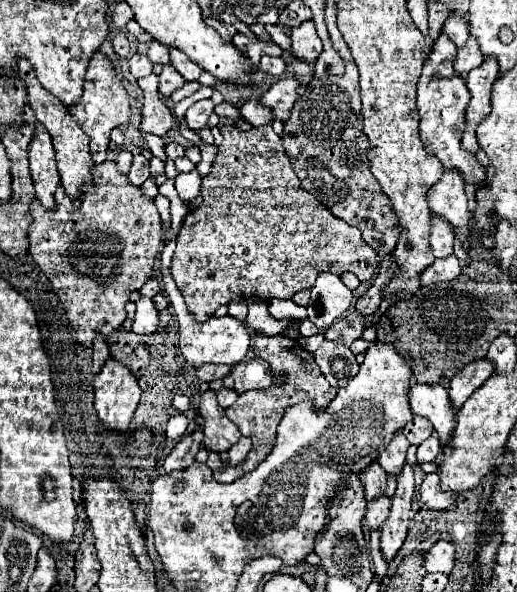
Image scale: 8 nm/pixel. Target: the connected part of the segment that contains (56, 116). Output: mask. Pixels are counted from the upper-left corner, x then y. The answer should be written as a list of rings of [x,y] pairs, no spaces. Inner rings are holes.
[[[25,57],[17,59],[17,71],[21,73],[23,81],[25,81],[25,87],[27,87],[27,95],[29,95],[29,105],[35,113],[35,117],[47,127],[51,139],[53,139],[53,147],[55,147],[55,161],[57,161],[57,167],[59,167],[59,173],[61,173],[61,183],[65,187],[65,191],[69,193],[69,197],[73,201],[77,201],[77,205],[81,205],[79,201],[79,191],[83,187],[83,181],[91,179],[91,167],[95,165],[91,155],[89,155],[89,137],[87,133],[79,127],[77,119],[69,113],[69,109],[53,95],[49,93],[35,77],[33,73],[33,67],[29,65],[29,61],[25,61]]]

